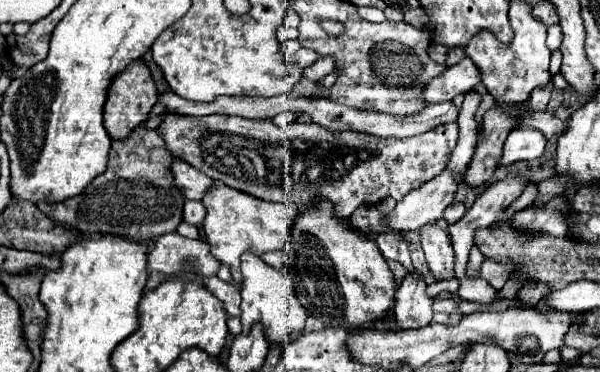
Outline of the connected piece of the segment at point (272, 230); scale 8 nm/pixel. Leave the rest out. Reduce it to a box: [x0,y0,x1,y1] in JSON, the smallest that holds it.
[203,181,299,285]

